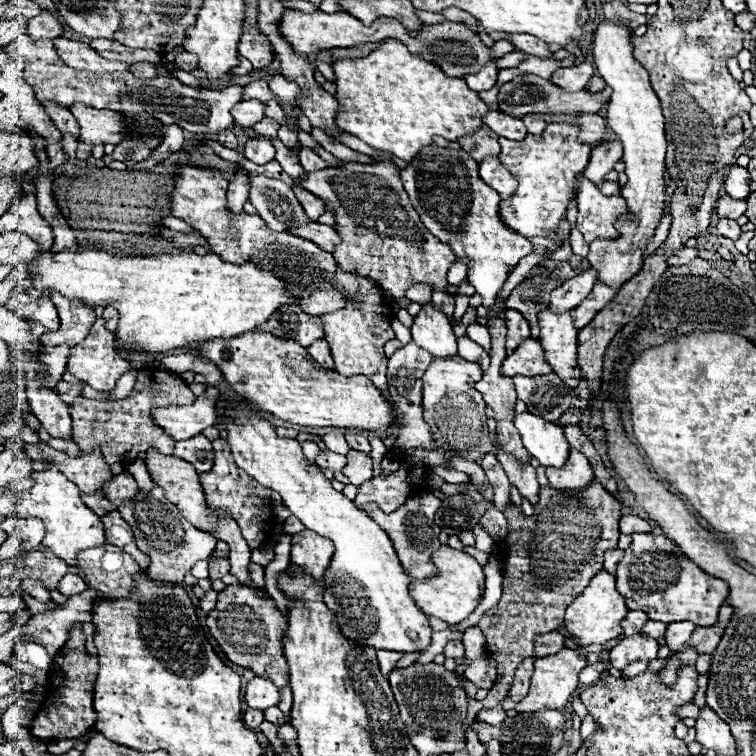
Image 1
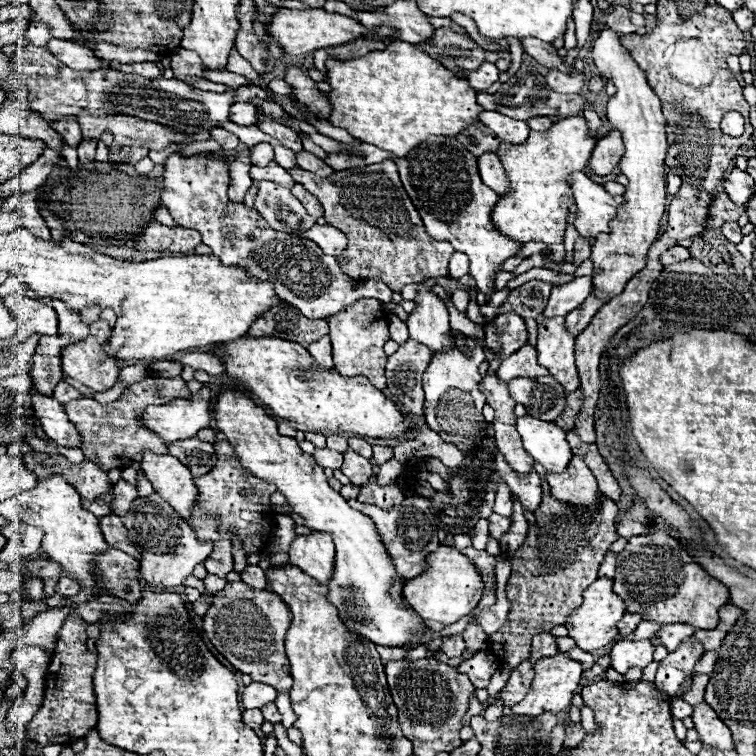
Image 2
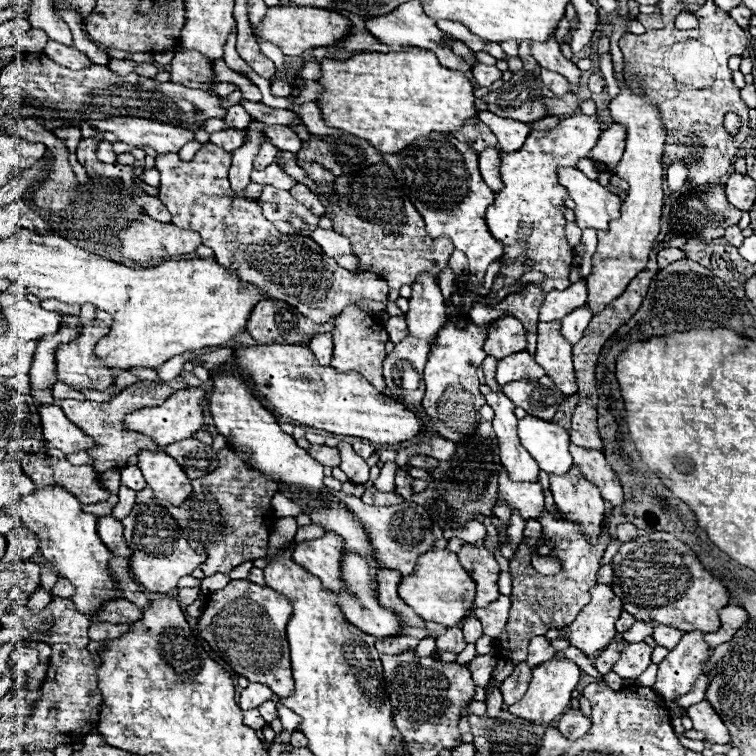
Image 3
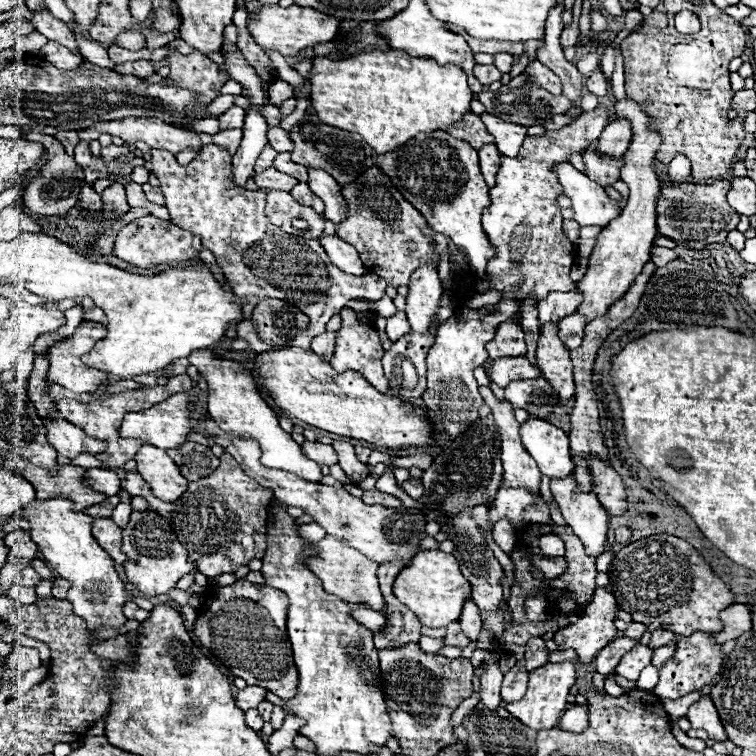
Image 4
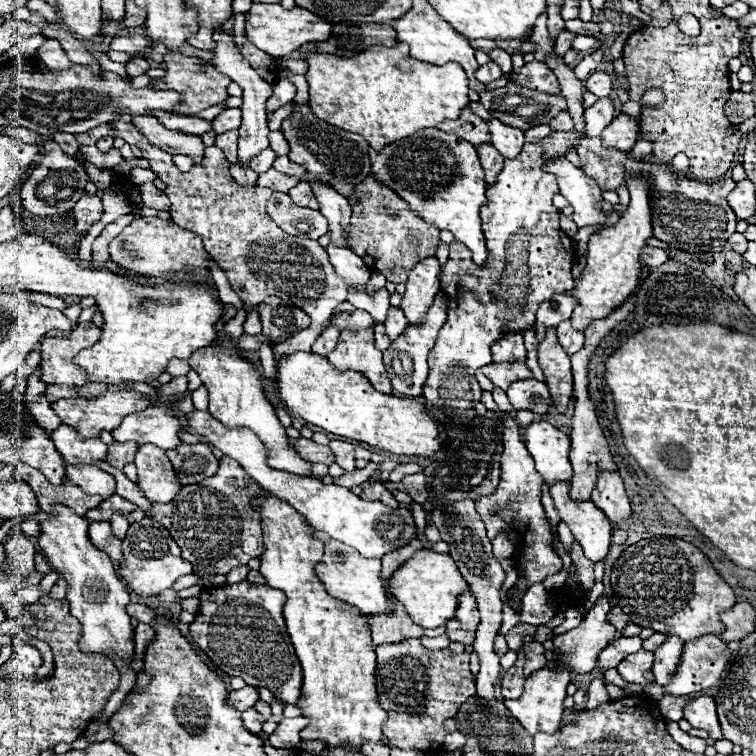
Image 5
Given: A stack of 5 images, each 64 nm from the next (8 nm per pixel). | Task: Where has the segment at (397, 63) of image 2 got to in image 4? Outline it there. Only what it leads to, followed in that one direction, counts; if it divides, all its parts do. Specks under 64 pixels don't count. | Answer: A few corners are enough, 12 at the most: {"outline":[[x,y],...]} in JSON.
{"outline":[[312,58],[318,118],[384,154],[470,112],[462,68]]}

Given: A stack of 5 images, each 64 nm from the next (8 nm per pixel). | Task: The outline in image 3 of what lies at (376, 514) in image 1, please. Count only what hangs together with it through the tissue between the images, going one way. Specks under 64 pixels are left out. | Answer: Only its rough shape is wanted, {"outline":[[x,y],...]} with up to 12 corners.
{"outline":[[326,492],[358,518],[374,558],[402,576],[432,550],[432,520],[422,506],[368,506]]}

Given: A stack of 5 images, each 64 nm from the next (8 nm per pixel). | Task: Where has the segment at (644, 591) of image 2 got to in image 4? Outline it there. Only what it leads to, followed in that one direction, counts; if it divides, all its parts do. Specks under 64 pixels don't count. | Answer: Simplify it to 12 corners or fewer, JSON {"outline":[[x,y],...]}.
{"outline":[[670,534],[610,566],[620,610],[646,628],[722,632],[730,588]]}

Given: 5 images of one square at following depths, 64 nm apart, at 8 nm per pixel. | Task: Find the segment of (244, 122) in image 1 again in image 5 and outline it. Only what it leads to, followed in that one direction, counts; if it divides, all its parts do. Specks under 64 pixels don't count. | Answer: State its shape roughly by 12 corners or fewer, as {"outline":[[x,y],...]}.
{"outline":[[226,108],[212,120],[214,132],[240,128],[240,108]]}

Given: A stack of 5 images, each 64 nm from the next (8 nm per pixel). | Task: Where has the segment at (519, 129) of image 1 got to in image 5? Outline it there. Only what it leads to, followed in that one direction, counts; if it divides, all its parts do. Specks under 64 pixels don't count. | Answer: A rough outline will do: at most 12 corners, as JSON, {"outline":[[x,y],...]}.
{"outline":[[490,120],[494,148],[504,158],[516,158],[524,132]]}

